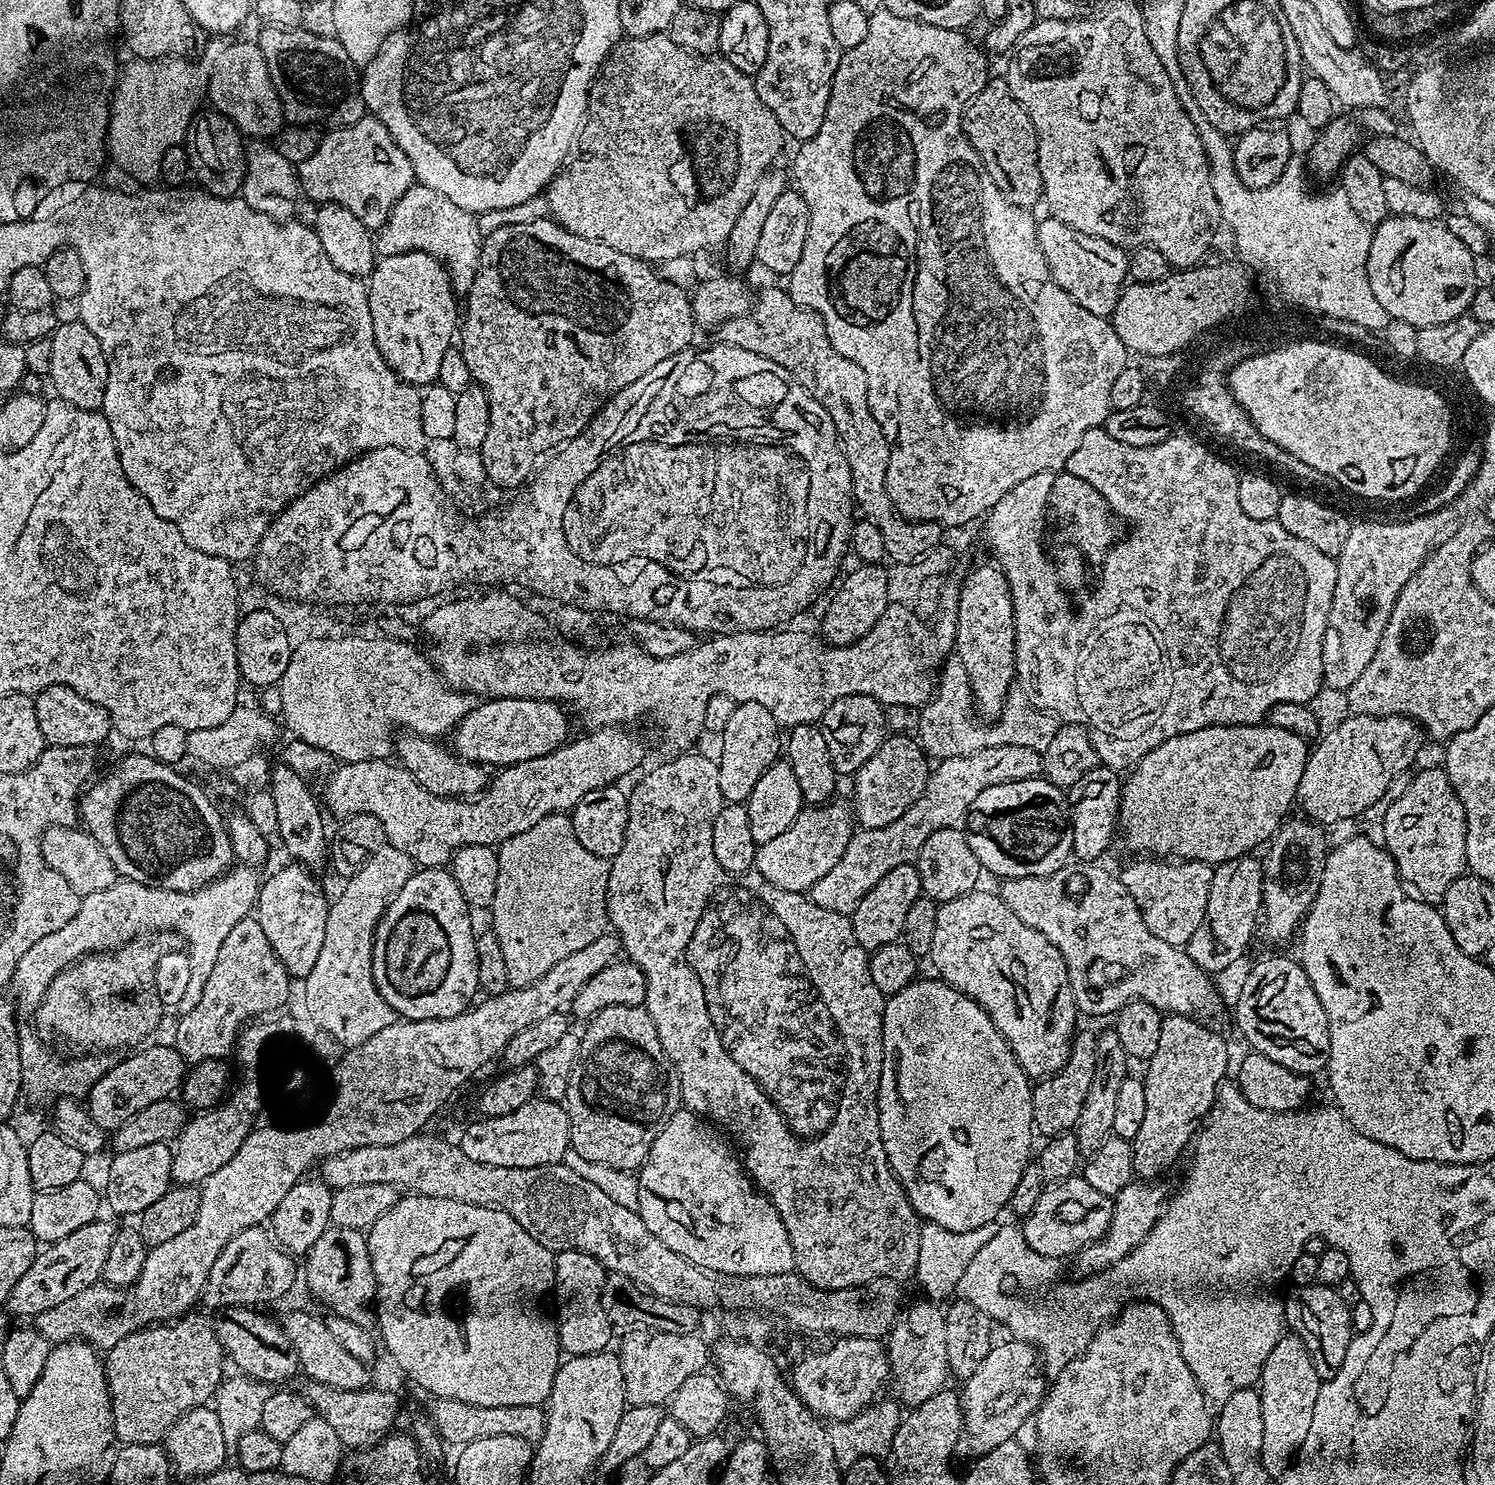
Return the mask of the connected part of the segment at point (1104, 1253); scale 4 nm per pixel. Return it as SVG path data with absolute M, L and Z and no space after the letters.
M1133 1182L1114 1197L1112 1205L1112 1221L1106 1230L1103 1240L1096 1240L1086 1246L1075 1257L1074 1263L1081 1268L1081 1273L1095 1274L1105 1268L1114 1266L1126 1258L1146 1238L1146 1234L1158 1222L1160 1215L1166 1211L1166 1192L1164 1196L1163 1183Z

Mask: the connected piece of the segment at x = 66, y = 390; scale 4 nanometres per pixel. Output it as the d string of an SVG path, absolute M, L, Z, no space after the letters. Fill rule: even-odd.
M78 318L57 323L55 332L50 337L50 350L54 358L50 358L50 374L47 379L59 399L70 402L70 406L78 406L82 410L91 412L103 409L106 394L106 378L108 377L108 363L106 354L90 334L90 330Z

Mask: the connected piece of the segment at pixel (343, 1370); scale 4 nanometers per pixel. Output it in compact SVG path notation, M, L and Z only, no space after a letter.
M288 1312L279 1317L278 1323L284 1329L286 1338L296 1355L296 1362L301 1373L305 1372L309 1381L325 1384L343 1392L356 1392L360 1388L369 1387L369 1365L358 1362L356 1358L342 1350L342 1342L330 1334L327 1323L323 1319L311 1316L308 1312Z

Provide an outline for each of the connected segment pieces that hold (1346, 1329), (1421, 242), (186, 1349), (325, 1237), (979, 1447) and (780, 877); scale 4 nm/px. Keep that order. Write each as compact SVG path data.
M1319 1282L1314 1284L1297 1284L1289 1287L1288 1297L1283 1297L1284 1323L1291 1335L1302 1338L1306 1350L1310 1350L1310 1358L1321 1378L1339 1376L1342 1361L1346 1358L1346 1350L1350 1350L1353 1338L1352 1310L1340 1297L1339 1291L1327 1288Z
M1389 215L1387 220L1375 225L1372 234L1368 255L1370 290L1374 290L1374 298L1382 302L1382 310L1386 310L1391 319L1410 322L1415 328L1438 326L1450 322L1450 318L1465 315L1471 309L1478 287L1476 262L1477 257L1462 244L1461 239L1454 238L1444 222Z
M185 1314L171 1322L143 1328L107 1349L103 1361L104 1377L112 1399L112 1435L121 1445L160 1444L179 1416L205 1407L215 1397L216 1388L225 1375L224 1348L218 1342L212 1320L196 1315Z
M329 1226L307 1252L304 1261L302 1280L308 1283L313 1298L321 1300L331 1315L341 1316L366 1329L376 1324L376 1279L364 1232Z
M1004 1338L1001 1344L1000 1341L993 1343L990 1354L986 1354L982 1361L982 1366L978 1366L974 1374L967 1376L963 1384L964 1392L959 1393L959 1398L960 1408L964 1412L964 1431L960 1434L958 1448L961 1453L965 1452L968 1458L984 1456L994 1450L994 1446L1002 1446L1002 1442L1016 1439L1018 1426L1033 1419L1046 1395L1046 1373L1036 1347L1027 1344L1025 1340L1015 1338Z
M847 803L805 806L782 834L756 849L754 871L778 890L807 893L838 863L854 831L854 813Z

